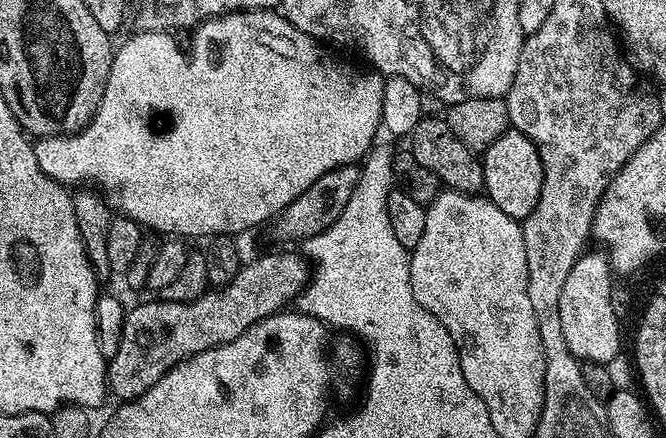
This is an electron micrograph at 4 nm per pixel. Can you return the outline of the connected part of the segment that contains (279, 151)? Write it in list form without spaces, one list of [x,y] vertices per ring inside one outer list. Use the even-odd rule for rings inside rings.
[[[249,10],[246,12],[227,12],[224,16],[216,16],[213,20],[203,20],[201,24],[196,25],[192,36],[192,53],[188,57],[184,57],[182,49],[176,45],[176,40],[171,31],[168,30],[151,30],[152,32],[140,32],[137,36],[132,36],[124,45],[115,49],[112,57],[112,65],[110,66],[110,74],[106,78],[106,90],[102,94],[102,102],[98,106],[98,110],[94,114],[94,118],[89,122],[88,127],[83,128],[81,132],[73,132],[70,136],[46,136],[35,141],[36,157],[38,158],[38,166],[42,170],[42,174],[46,174],[51,180],[57,180],[59,184],[65,186],[73,186],[72,184],[80,184],[76,186],[91,186],[93,189],[99,190],[104,199],[108,201],[108,207],[115,210],[121,216],[127,216],[129,220],[140,225],[141,229],[147,230],[152,234],[167,234],[172,238],[189,238],[188,236],[206,236],[205,238],[213,238],[218,235],[228,235],[235,237],[238,232],[248,232],[251,228],[256,228],[259,224],[275,221],[276,217],[286,206],[290,206],[290,202],[294,202],[294,198],[301,196],[306,190],[310,190],[310,186],[314,186],[314,182],[318,182],[318,178],[322,178],[322,174],[326,174],[335,168],[341,168],[347,164],[356,164],[363,161],[368,155],[370,149],[377,143],[376,131],[381,131],[382,125],[382,90],[384,89],[385,77],[381,76],[375,70],[363,72],[360,68],[355,68],[352,64],[347,64],[344,60],[339,60],[336,56],[331,56],[327,52],[325,45],[321,41],[316,40],[313,36],[307,36],[302,30],[298,30],[290,21],[287,20],[279,11],[276,10]]]

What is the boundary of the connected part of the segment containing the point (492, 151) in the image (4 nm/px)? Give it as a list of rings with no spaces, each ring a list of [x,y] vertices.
[[[511,126],[506,129],[495,142],[482,153],[484,166],[484,192],[489,200],[502,210],[502,214],[510,214],[510,218],[521,222],[538,206],[538,198],[542,198],[542,158],[538,158],[538,150],[526,134]]]

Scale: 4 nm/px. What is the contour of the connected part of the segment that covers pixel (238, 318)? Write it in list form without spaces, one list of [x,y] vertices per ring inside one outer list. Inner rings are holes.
[[[268,252],[265,256],[250,261],[249,264],[247,261],[228,285],[213,287],[190,302],[170,302],[153,298],[145,304],[136,304],[133,308],[131,305],[124,314],[122,342],[118,342],[118,354],[114,354],[114,358],[108,361],[109,393],[113,397],[117,396],[117,401],[120,402],[136,400],[182,361],[189,360],[194,354],[202,354],[202,350],[210,350],[214,346],[232,342],[234,338],[246,334],[246,330],[250,330],[250,326],[254,326],[259,320],[273,316],[275,312],[285,311],[291,305],[288,303],[291,300],[293,303],[304,291],[309,279],[310,268],[303,255],[295,256],[292,252]]]

